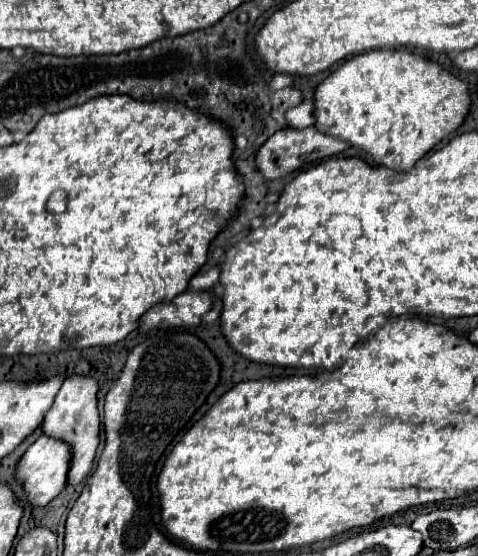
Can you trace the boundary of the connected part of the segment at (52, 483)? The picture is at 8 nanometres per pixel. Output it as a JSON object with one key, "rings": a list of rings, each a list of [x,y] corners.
{"rings":[[[45,434],[39,436],[23,454],[19,466],[17,466],[17,478],[23,484],[23,490],[27,494],[27,500],[35,506],[45,506],[53,498],[59,496],[59,492],[67,484],[67,462],[71,462],[71,450],[63,446],[63,442],[55,442],[55,438],[47,438]]]}

